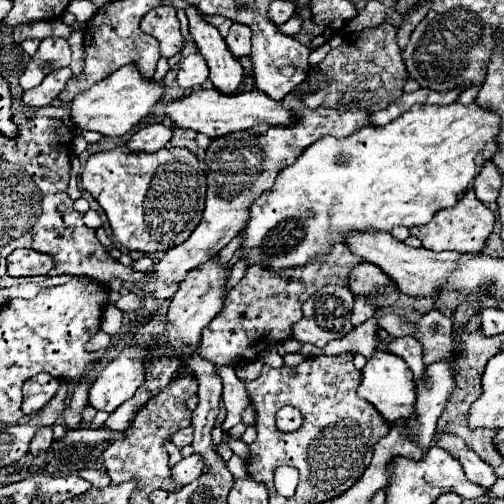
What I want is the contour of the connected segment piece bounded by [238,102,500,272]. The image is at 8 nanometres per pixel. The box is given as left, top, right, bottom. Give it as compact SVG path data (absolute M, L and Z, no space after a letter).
M454 102L448 106L416 104L390 124L360 128L344 140L324 136L308 146L294 164L278 172L272 190L266 190L254 200L250 218L238 234L242 238L238 260L262 264L270 272L282 272L304 266L308 260L322 260L334 242L344 242L346 234L366 230L390 232L396 226L412 228L426 224L436 210L454 206L456 200L474 186L474 178L482 164L498 150L498 132L498 114L492 114L478 104L462 106Z

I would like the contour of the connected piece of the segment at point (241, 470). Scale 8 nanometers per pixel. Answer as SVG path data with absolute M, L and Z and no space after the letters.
M232 456L228 460L228 470L232 472L234 478L246 478L246 462L240 458L240 456Z

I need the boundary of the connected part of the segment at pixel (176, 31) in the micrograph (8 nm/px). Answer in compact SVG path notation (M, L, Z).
M158 6L150 10L142 18L140 30L154 36L160 42L160 54L164 58L172 58L182 48L180 22L174 6Z

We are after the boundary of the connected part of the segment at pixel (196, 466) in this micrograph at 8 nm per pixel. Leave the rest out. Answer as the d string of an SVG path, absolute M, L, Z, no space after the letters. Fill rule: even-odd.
M196 454L180 460L176 466L170 468L170 476L178 486L186 486L194 482L200 474L202 474L202 458Z

